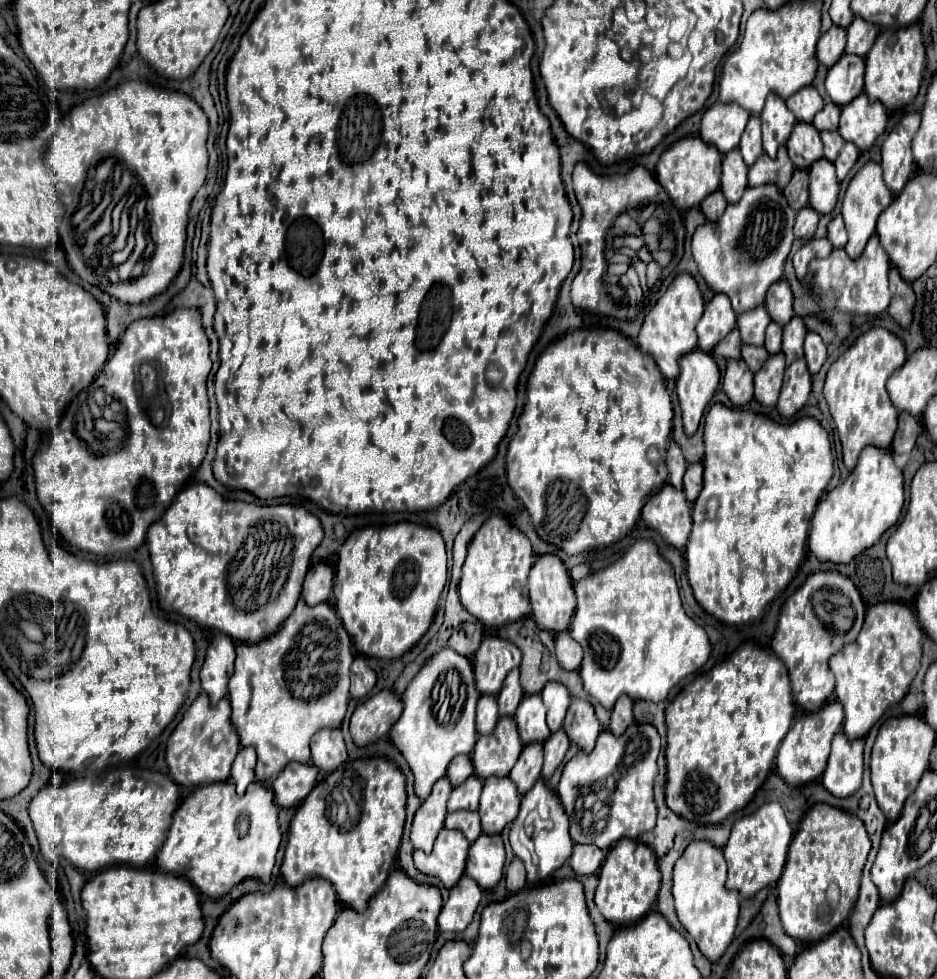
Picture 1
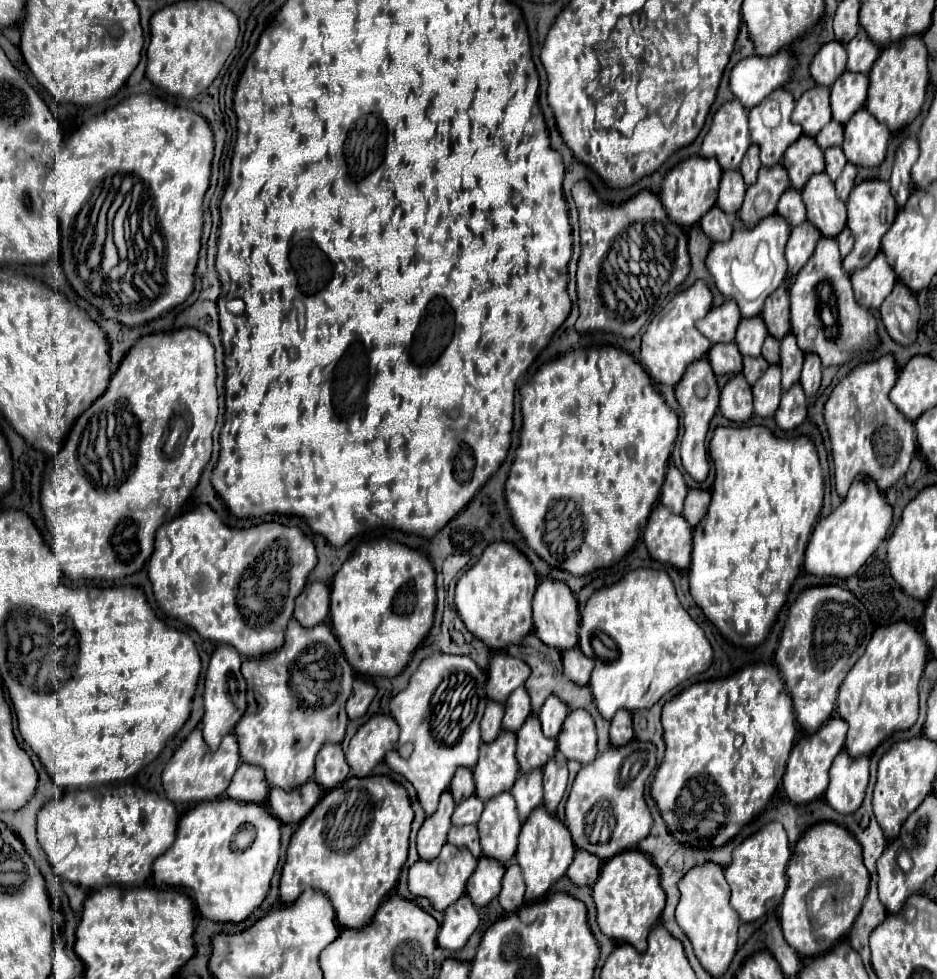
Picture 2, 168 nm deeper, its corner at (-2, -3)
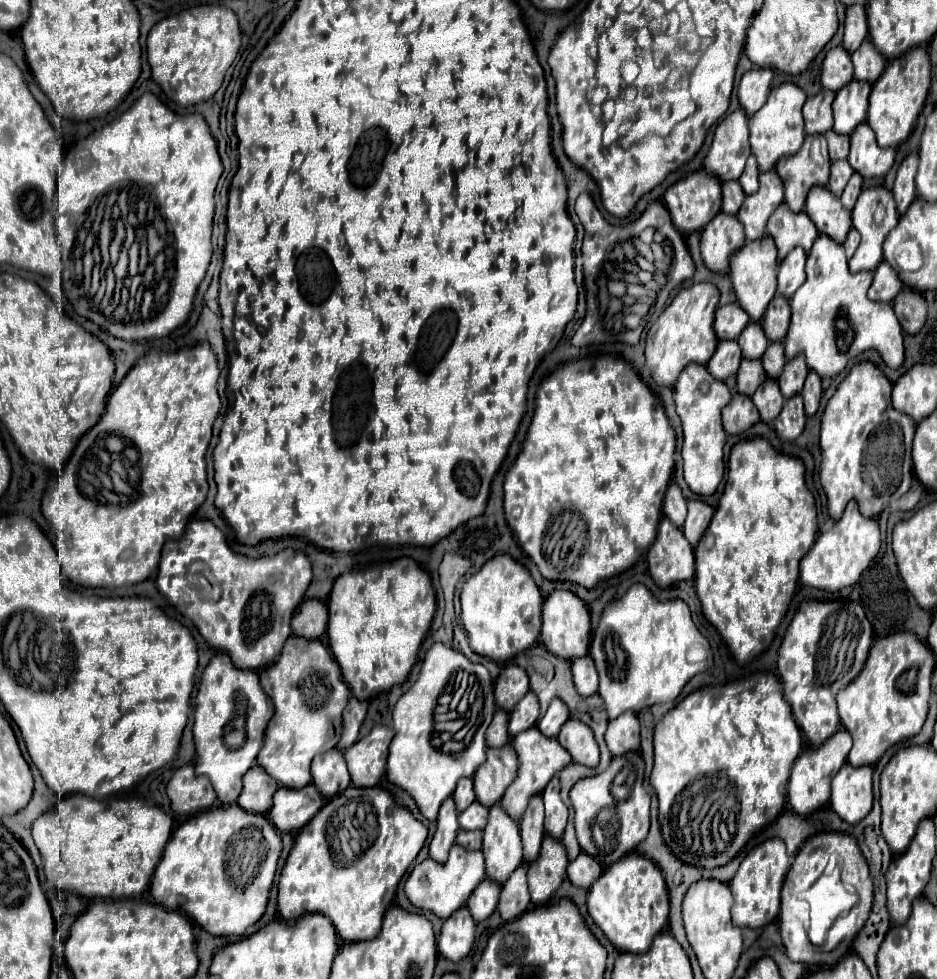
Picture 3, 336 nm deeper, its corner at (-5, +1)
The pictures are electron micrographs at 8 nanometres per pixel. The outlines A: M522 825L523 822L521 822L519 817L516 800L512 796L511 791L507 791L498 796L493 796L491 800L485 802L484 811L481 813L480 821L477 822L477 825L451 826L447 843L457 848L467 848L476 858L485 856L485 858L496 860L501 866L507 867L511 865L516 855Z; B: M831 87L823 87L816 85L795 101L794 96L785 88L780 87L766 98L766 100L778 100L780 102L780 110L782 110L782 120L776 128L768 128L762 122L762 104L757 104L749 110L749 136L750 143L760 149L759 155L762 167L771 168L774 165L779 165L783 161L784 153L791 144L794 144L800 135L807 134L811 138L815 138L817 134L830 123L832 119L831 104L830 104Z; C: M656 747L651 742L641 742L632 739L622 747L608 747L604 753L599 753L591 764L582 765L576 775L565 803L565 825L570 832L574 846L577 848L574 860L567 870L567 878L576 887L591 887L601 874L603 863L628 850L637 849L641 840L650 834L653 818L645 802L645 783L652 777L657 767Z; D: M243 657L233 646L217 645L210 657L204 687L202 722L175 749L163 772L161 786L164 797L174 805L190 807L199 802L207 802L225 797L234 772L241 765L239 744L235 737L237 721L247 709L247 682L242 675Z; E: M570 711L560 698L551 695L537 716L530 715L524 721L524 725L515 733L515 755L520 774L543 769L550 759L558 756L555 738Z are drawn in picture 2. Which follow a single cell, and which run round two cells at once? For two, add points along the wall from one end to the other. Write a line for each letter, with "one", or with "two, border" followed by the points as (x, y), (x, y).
A: two, border (477, 825), (476, 832), (481, 855)
B: two, border (795, 101), (790, 118), (800, 126), (803, 133)
C: two, border (577, 849), (589, 851), (603, 862)
D: two, border (200, 724), (201, 736), (212, 749), (218, 747), (221, 740), (228, 733), (234, 734)
E: two, border (537, 716), (541, 731), (554, 739)

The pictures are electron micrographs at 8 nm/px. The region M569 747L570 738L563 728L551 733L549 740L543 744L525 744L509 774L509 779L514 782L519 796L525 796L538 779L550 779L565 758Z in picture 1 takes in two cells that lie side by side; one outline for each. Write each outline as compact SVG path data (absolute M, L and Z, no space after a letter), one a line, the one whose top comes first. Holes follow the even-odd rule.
M563 728L558 729L555 733L551 733L549 740L543 743L544 757L542 778L548 780L551 778L556 768L565 758L568 748L571 747L570 738L564 732Z
M525 744L516 765L511 769L509 779L518 789L519 796L525 796L534 783L542 778L543 744Z

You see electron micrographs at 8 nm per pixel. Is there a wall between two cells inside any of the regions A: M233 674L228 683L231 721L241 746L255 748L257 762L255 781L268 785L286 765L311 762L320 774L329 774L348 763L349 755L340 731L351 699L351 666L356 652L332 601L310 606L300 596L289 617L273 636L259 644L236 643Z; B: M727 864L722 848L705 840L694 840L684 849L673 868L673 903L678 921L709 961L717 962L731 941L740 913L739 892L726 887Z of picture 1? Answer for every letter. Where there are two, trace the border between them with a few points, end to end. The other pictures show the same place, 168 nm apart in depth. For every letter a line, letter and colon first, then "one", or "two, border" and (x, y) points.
A: two, border (338, 728), (324, 726), (311, 737), (309, 742), (311, 761)
B: one

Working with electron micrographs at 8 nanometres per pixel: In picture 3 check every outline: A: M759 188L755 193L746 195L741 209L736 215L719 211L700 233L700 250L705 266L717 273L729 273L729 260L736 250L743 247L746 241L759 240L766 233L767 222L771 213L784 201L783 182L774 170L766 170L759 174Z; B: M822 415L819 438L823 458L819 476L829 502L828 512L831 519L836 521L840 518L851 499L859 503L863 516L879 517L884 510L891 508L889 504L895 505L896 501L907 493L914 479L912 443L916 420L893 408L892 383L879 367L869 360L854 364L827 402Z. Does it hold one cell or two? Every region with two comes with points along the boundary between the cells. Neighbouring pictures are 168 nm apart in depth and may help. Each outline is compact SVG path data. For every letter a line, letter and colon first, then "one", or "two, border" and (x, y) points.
A: two, border (736, 214), (736, 218), (742, 225), (743, 235), (746, 240)
B: one

